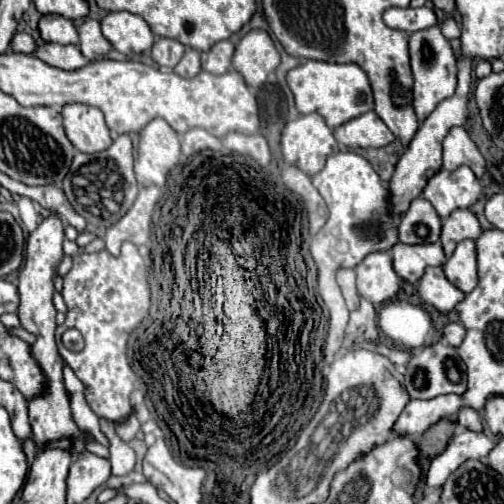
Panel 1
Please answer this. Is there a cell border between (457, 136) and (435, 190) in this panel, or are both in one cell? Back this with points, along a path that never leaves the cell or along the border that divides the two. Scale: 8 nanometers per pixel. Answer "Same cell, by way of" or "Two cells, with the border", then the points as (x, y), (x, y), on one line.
Two cells, with the border (442, 169), (453, 171), (459, 168), (459, 166), (468, 166), (473, 171), (473, 174), (475, 174), (475, 176), (478, 176), (478, 179), (480, 179)

